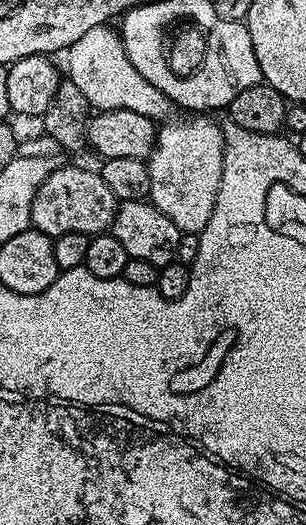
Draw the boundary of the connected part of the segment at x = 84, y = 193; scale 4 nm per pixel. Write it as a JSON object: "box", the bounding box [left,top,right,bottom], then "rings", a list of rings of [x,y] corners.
{"box":[32,165,118,237],"rings":[[[62,165],[38,189],[32,206],[32,227],[53,237],[62,233],[102,235],[111,228],[118,200],[95,170]]]}

